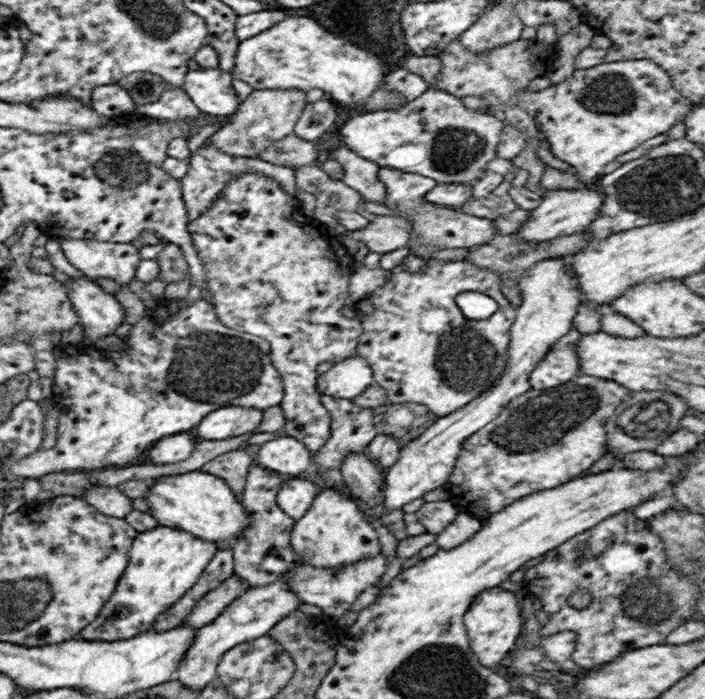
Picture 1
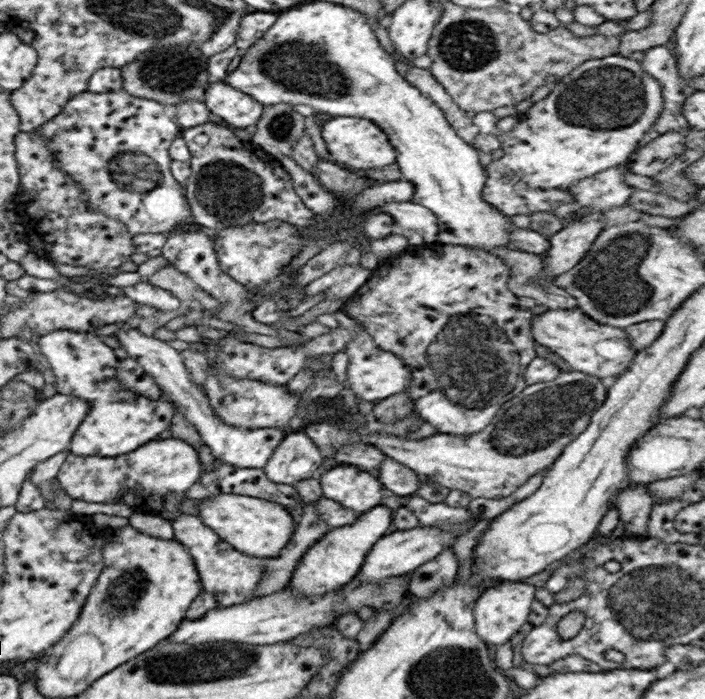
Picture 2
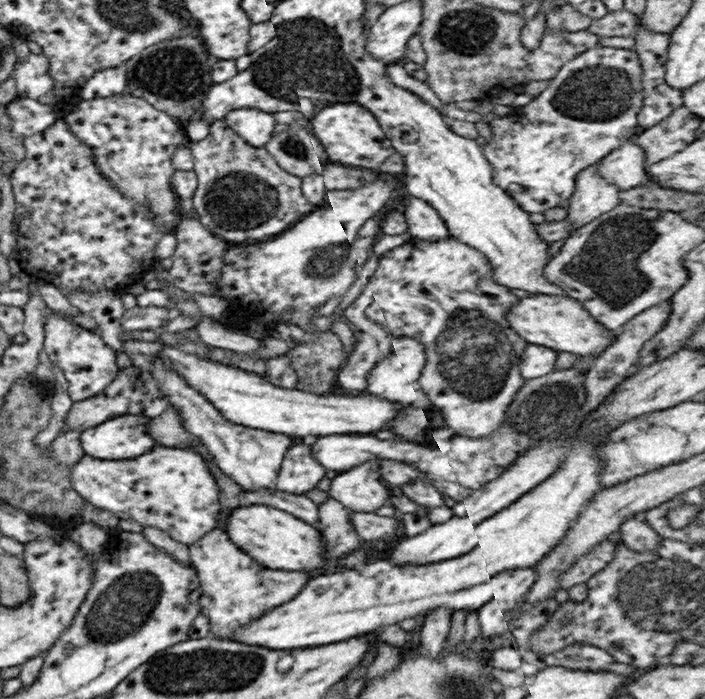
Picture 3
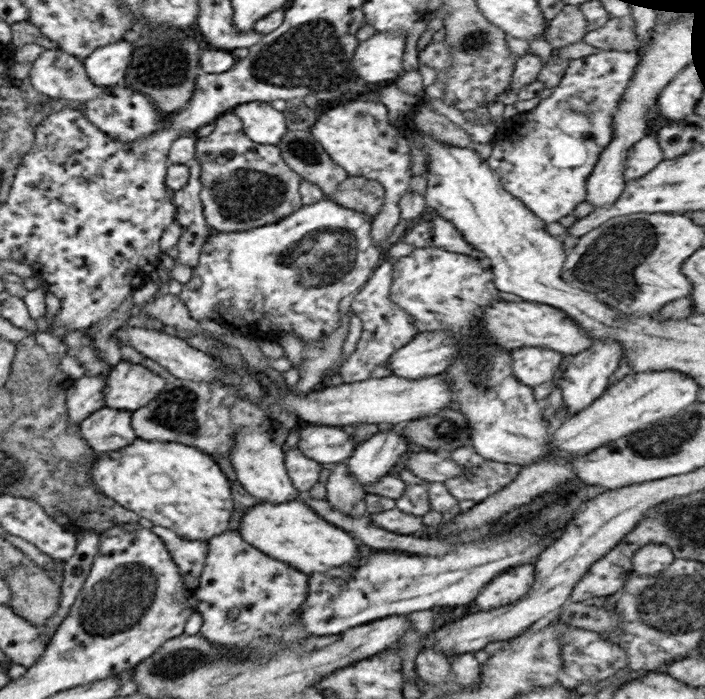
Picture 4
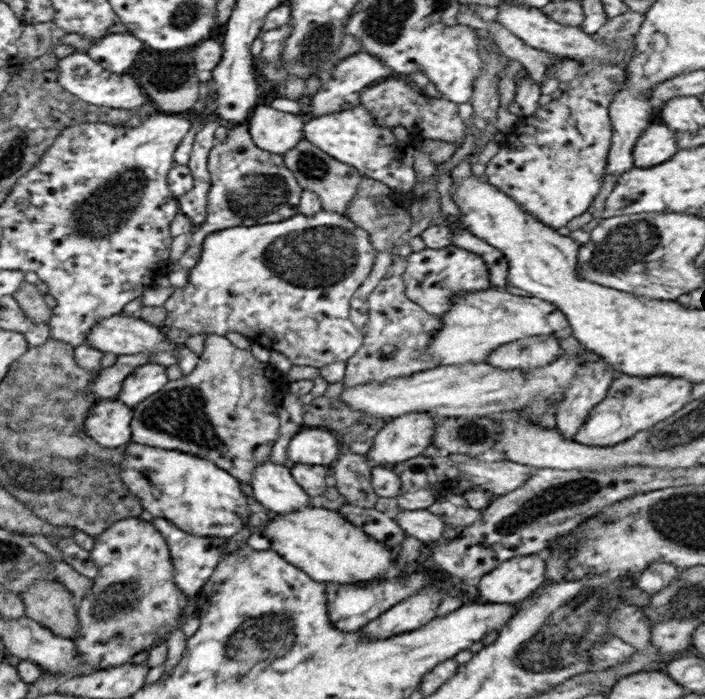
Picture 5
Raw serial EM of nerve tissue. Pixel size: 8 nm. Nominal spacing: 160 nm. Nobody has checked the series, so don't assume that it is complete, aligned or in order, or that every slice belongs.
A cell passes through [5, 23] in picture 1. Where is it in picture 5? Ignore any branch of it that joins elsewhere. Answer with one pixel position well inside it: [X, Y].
[79, 75]

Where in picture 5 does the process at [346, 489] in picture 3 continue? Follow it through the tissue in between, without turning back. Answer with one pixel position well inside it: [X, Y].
[406, 437]

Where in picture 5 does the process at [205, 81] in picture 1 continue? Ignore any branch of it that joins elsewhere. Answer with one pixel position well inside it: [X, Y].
[274, 131]

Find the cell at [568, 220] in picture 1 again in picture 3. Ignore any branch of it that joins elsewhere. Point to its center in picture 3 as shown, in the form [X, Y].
[624, 169]

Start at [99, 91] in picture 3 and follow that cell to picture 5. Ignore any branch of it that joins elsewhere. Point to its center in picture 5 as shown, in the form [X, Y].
[115, 52]

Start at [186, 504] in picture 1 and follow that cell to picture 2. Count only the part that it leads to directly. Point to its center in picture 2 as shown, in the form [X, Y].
[253, 526]

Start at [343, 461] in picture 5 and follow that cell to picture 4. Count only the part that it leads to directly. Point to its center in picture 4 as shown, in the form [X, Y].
[344, 493]

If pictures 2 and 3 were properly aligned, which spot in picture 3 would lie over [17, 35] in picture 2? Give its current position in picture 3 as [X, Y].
[20, 43]

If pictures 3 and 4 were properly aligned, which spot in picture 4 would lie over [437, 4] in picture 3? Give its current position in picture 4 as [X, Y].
[440, 12]

